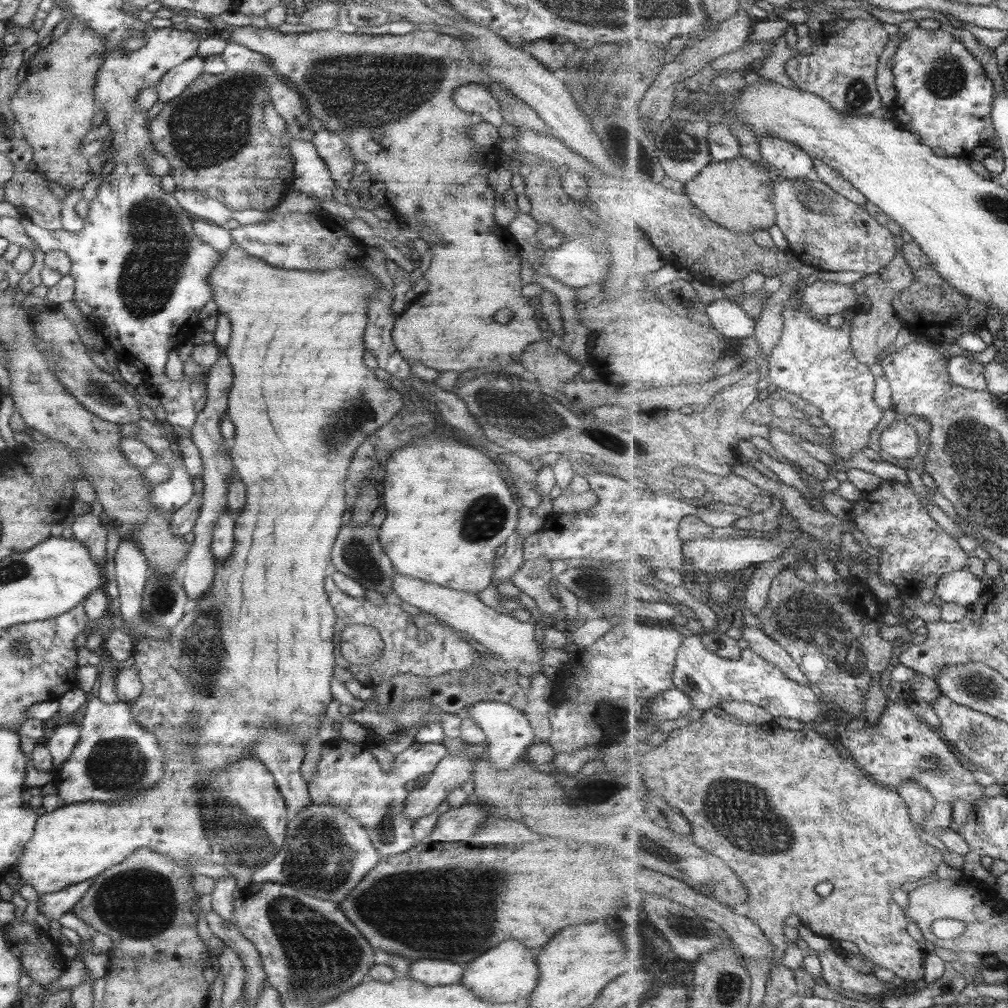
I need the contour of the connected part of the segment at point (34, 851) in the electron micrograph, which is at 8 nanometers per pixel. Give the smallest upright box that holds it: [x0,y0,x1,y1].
[12,247,403,894]

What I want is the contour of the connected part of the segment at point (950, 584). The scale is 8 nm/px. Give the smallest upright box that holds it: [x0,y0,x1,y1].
[934,568,988,607]

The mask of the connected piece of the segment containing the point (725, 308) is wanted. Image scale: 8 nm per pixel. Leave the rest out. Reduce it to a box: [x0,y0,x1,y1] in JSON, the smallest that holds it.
[705,299,756,339]

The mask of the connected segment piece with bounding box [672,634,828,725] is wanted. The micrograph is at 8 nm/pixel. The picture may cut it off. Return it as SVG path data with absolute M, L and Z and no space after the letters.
M688 634L678 649L672 679L674 686L693 699L695 709L706 711L721 707L730 700L751 702L765 708L774 717L795 718L806 725L813 725L826 713L826 706L807 685L791 680L776 664L769 662L751 647L742 650L740 659L723 658L705 646L702 635Z

